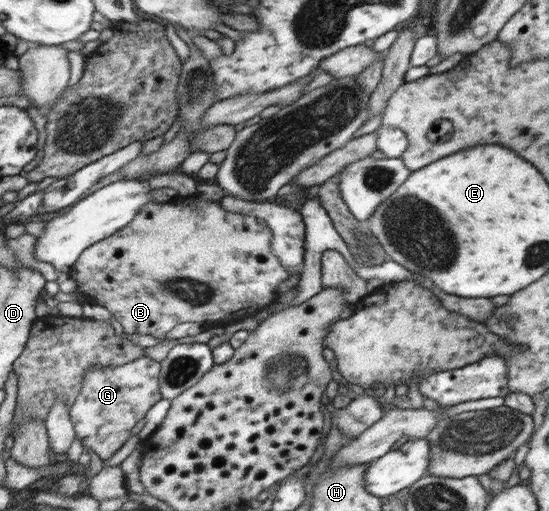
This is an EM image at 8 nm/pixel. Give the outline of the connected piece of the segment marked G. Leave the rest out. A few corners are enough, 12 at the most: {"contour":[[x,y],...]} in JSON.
{"contour":[[159,362],[94,365],[71,406],[103,462],[162,399]]}

